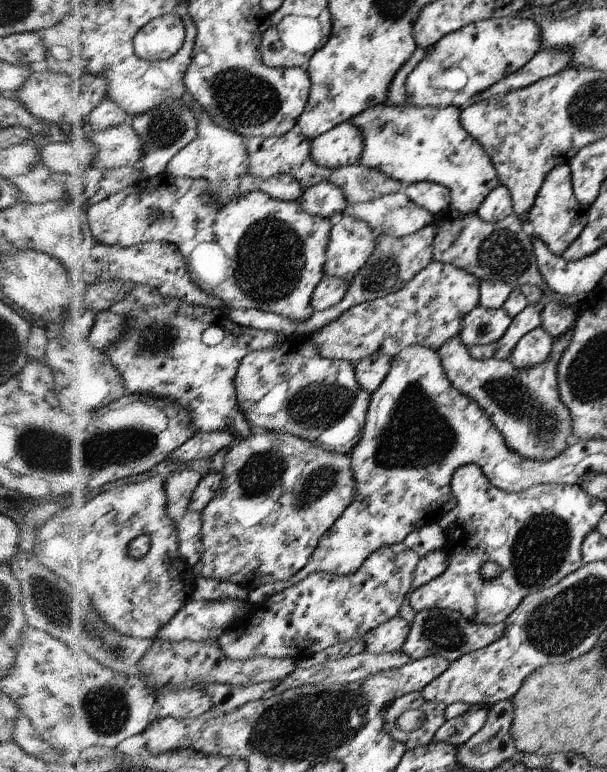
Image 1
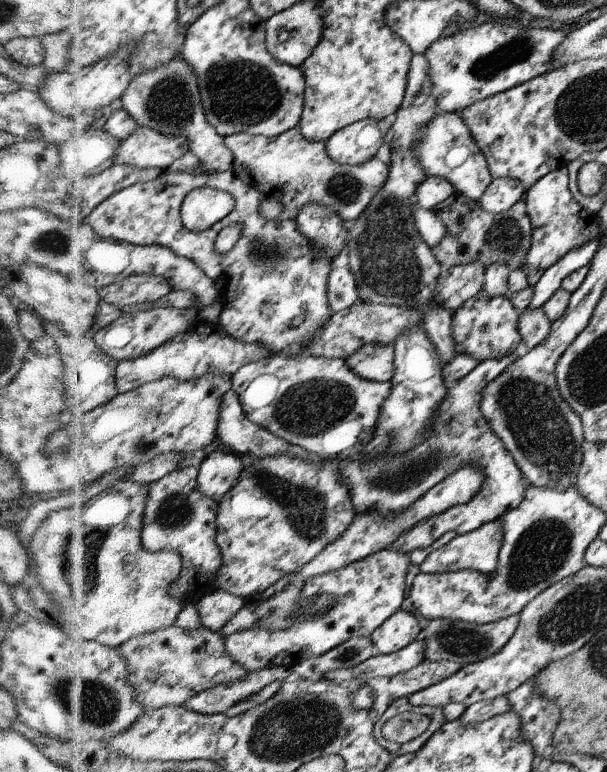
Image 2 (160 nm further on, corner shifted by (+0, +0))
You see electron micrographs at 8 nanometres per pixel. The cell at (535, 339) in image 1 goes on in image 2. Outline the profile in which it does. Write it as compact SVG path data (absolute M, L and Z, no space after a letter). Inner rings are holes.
M530 307L519 315L519 332L528 348L538 347L551 332L552 322L543 307Z

